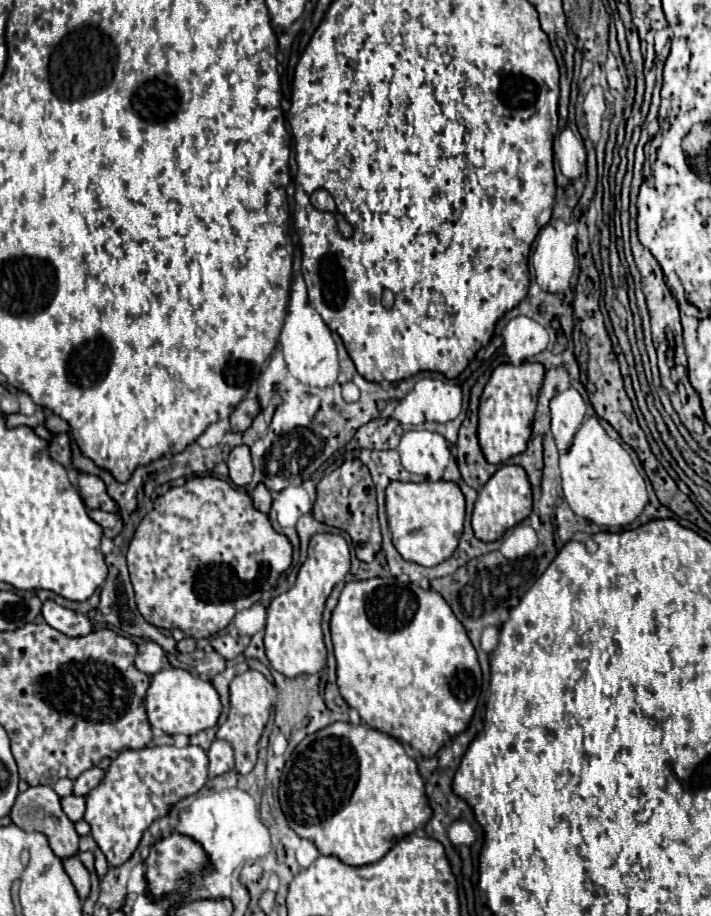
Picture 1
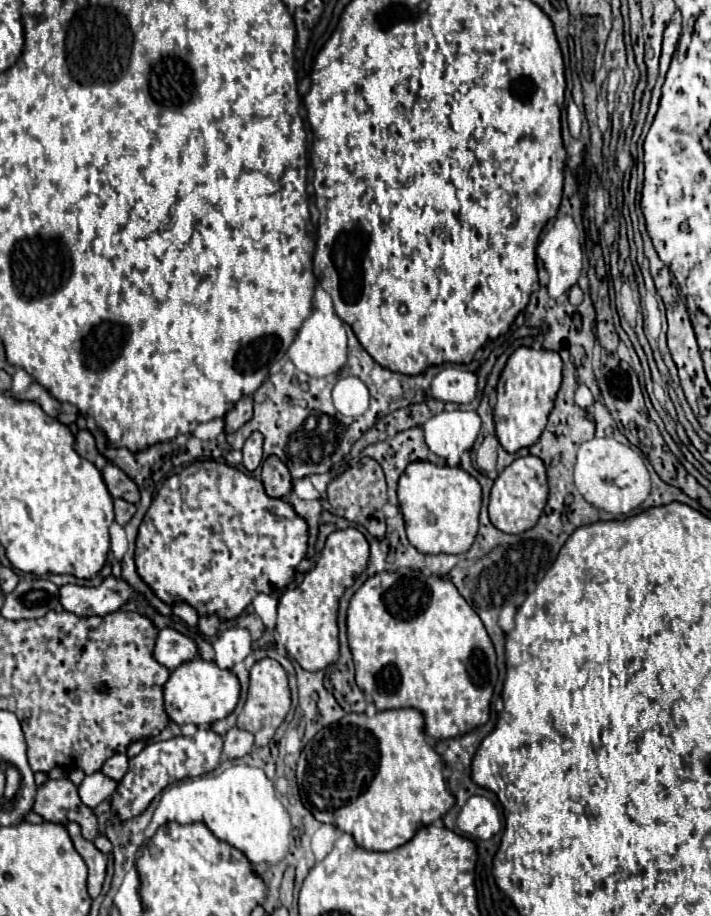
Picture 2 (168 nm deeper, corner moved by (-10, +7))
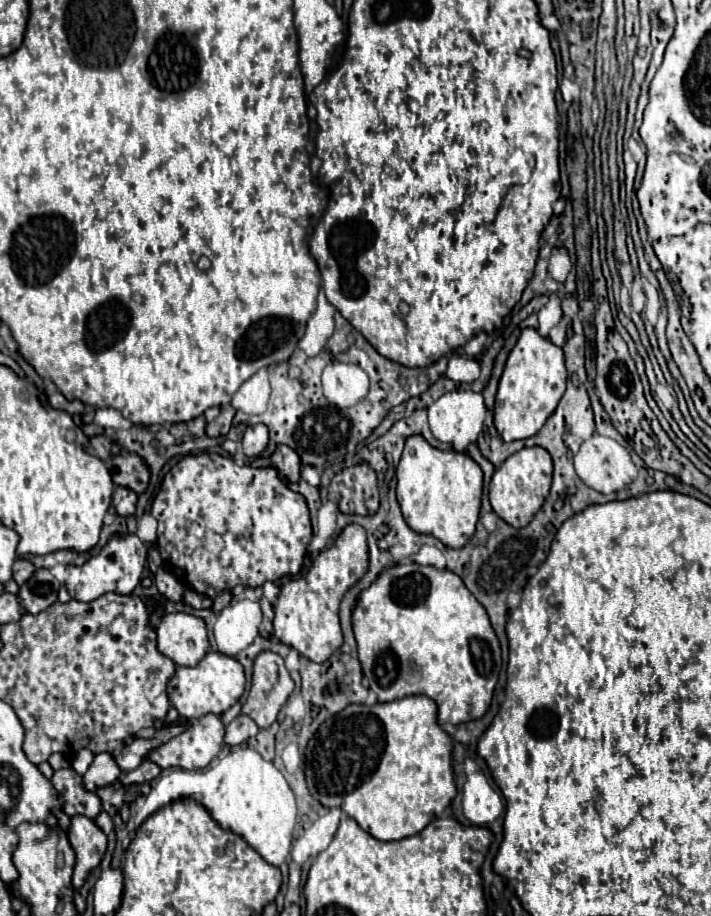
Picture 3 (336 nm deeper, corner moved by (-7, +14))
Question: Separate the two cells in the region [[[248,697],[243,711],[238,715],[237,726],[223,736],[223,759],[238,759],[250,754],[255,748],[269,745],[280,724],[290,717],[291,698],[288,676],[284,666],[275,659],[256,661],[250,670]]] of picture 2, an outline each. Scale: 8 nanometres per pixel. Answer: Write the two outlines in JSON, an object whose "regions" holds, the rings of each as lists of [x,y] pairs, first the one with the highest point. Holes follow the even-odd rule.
{"regions":[[[[275,659],[256,661],[250,670],[248,697],[243,711],[238,715],[237,726],[254,735],[256,748],[269,745],[280,724],[290,717],[291,698],[288,676],[284,666]]],[[[238,726],[231,727],[223,736],[223,759],[238,759],[250,754],[254,749],[255,739],[252,733],[239,729]]]]}

